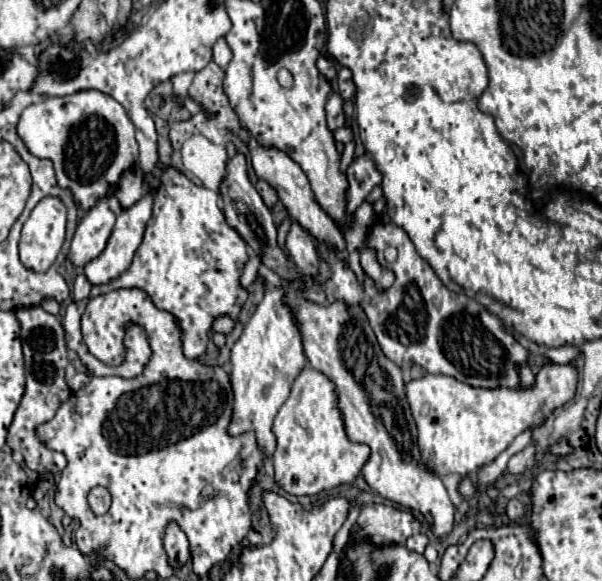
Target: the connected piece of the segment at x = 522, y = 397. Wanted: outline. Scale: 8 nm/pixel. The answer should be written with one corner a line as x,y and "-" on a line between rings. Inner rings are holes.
549,363
549,365
543,365
543,369
537,373
537,385
533,389
517,389
517,391
503,389
503,387
501,389
475,389
449,375
425,373
423,377
411,379
409,383
405,383
405,393
407,393
413,419
417,423
419,451
427,469
431,469
431,473
435,473
437,477
451,475
451,473
465,477
477,471
481,465
491,463
501,451
509,447
509,443
521,431
525,431
527,427
537,427
555,407
573,399
575,387
577,387
577,369
573,365
-
541,403
545,403
543,409
539,409

